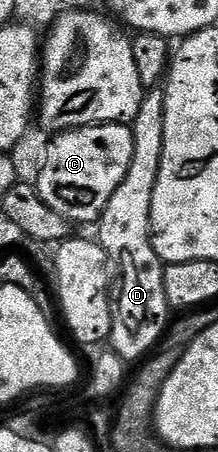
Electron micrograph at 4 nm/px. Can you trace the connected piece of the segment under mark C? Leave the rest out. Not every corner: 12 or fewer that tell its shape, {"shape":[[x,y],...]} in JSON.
{"shape":[[128,123],[59,132],[38,196],[77,224],[100,220],[131,166]]}

